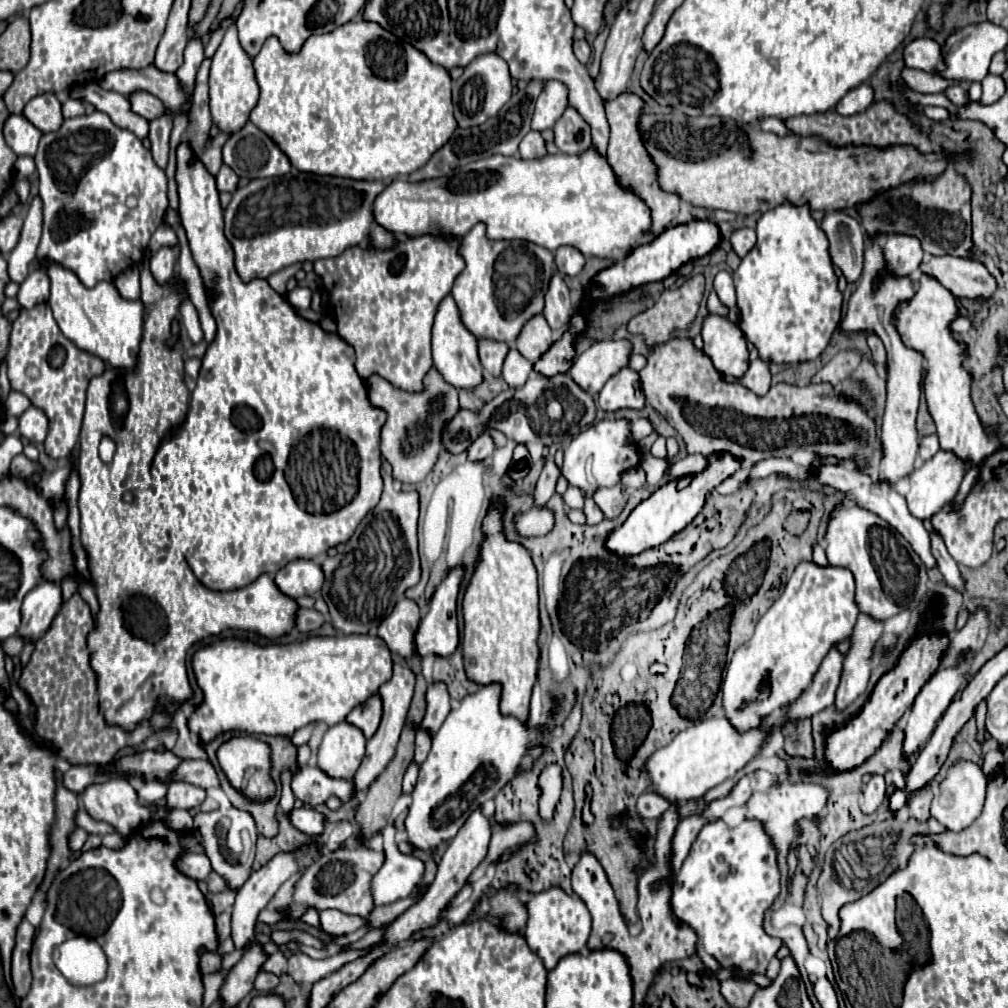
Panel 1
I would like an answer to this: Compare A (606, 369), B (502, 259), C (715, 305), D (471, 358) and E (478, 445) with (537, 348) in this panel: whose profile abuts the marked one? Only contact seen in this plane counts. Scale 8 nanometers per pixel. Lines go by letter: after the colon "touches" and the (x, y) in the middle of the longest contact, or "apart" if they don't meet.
A: apart
B: touches (525, 324)
C: apart
D: apart
E: apart

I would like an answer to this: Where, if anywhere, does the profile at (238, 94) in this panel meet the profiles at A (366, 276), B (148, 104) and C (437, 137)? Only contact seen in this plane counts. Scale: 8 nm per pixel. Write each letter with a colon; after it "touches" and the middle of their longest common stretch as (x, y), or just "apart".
A: apart
B: apart
C: touches (258, 87)

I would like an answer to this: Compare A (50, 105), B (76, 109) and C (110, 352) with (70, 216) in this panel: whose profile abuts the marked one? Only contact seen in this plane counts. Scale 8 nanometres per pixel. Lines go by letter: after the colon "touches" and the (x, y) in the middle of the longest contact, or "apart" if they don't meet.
A: touches (54, 130)
B: touches (74, 117)
C: touches (74, 273)

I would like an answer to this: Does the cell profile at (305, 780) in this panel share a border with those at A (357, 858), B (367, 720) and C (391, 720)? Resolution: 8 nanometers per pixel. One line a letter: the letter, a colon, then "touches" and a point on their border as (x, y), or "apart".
A: apart
B: apart
C: touches (353, 787)

